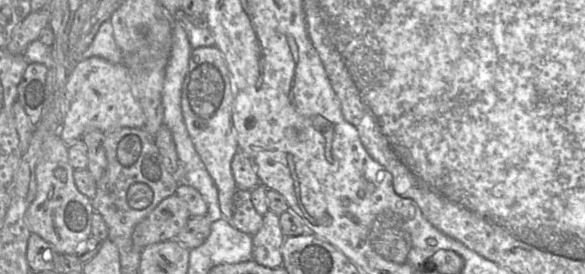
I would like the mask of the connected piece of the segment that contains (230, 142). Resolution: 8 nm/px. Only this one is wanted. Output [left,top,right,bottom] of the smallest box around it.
[181,46,239,221]

